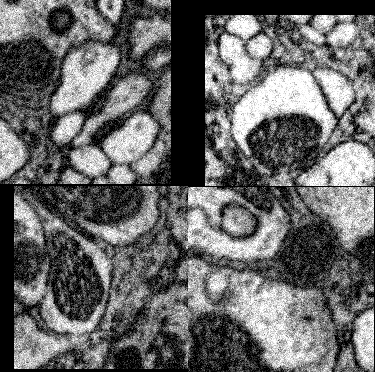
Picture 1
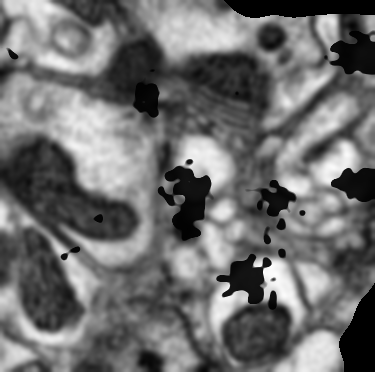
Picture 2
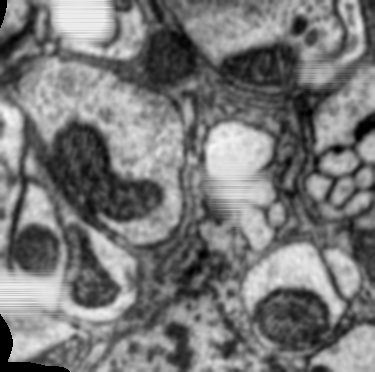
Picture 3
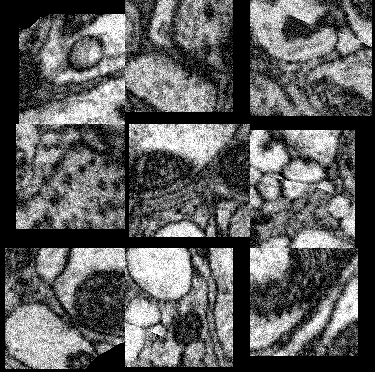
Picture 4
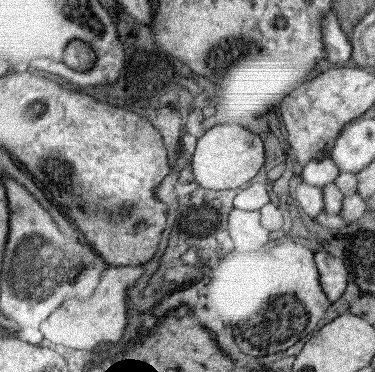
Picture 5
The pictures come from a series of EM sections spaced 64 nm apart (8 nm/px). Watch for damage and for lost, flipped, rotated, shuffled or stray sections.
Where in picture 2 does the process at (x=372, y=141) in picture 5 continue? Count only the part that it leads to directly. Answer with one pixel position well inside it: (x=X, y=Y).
(x=337, y=166)

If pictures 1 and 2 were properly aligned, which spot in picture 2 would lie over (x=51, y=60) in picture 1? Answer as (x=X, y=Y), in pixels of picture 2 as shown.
(x=258, y=77)

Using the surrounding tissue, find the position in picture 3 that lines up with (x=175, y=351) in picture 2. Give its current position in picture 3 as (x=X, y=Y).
(x=201, y=323)

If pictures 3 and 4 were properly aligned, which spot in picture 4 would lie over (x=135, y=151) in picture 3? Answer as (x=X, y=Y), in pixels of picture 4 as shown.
(x=260, y=250)

